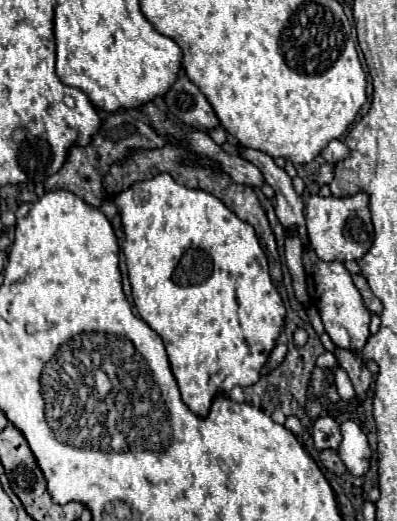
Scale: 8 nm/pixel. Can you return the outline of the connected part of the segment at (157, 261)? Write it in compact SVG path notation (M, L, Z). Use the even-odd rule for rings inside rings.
M159 174L123 190L115 204L121 214L129 282L139 316L161 336L171 370L177 378L187 408L205 418L213 398L233 386L251 386L277 344L285 324L285 306L267 268L267 257L253 226L239 220L219 198L209 192L177 184L169 174Z

